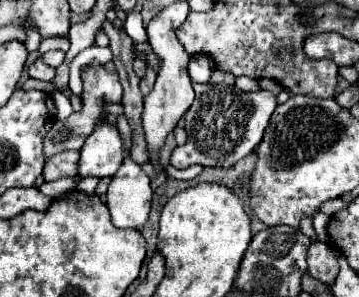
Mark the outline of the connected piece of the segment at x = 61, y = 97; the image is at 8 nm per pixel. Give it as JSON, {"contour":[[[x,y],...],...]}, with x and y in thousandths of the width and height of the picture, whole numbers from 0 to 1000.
{"contour":[[[148,310],[148,337],[153,337],[156,397],[178,404],[195,391],[195,374],[203,374],[192,323],[181,323],[175,310]]]}

